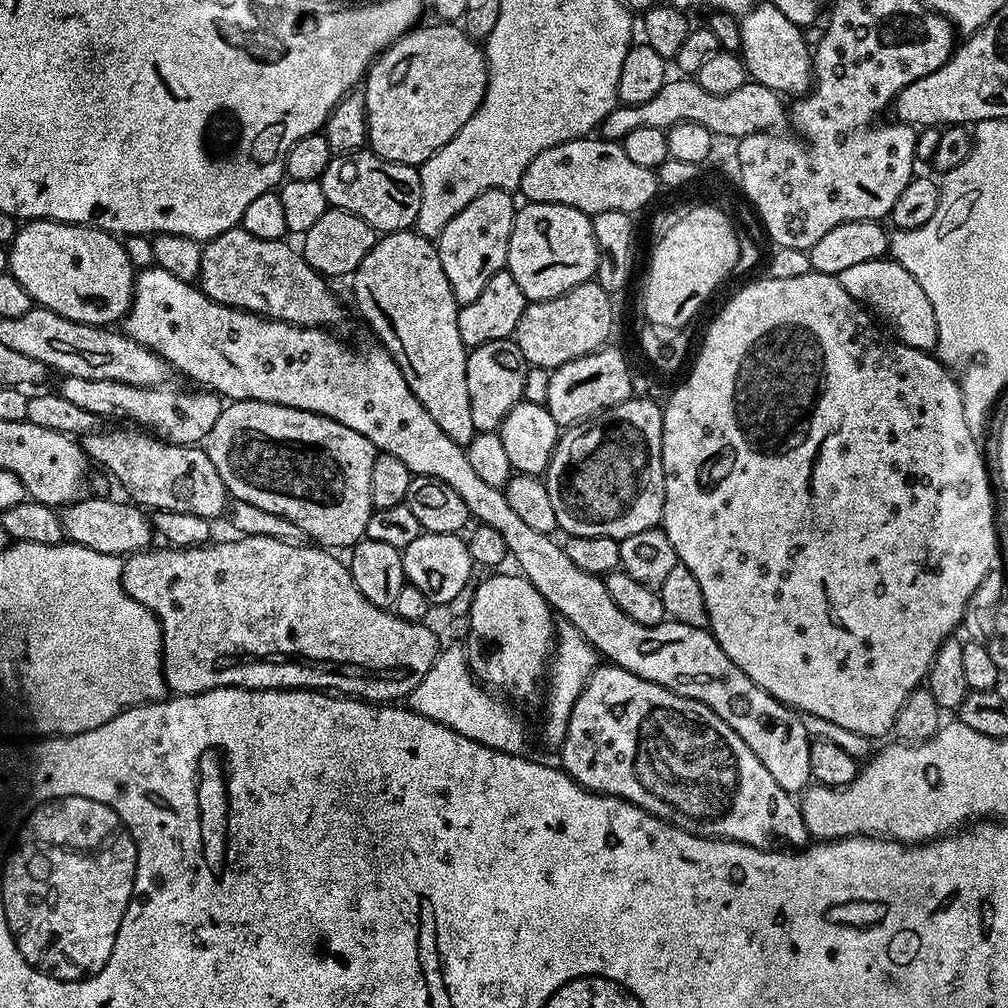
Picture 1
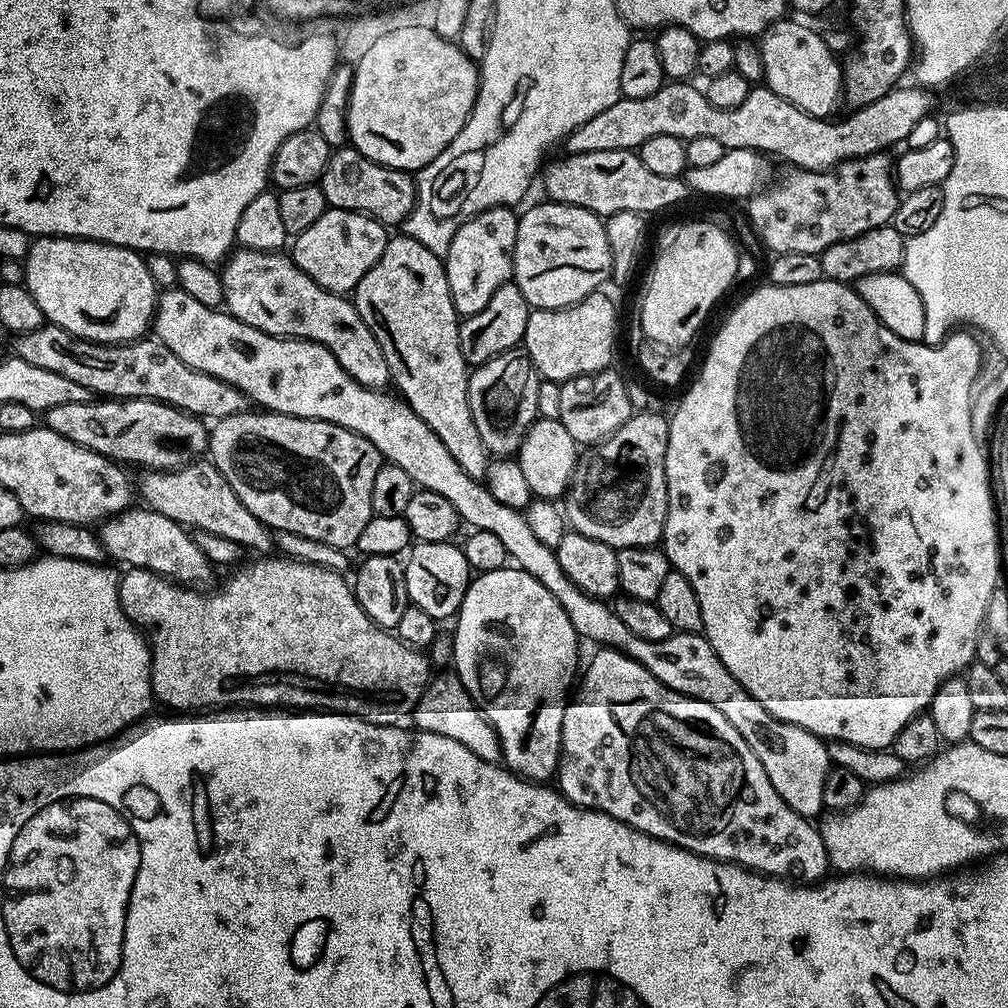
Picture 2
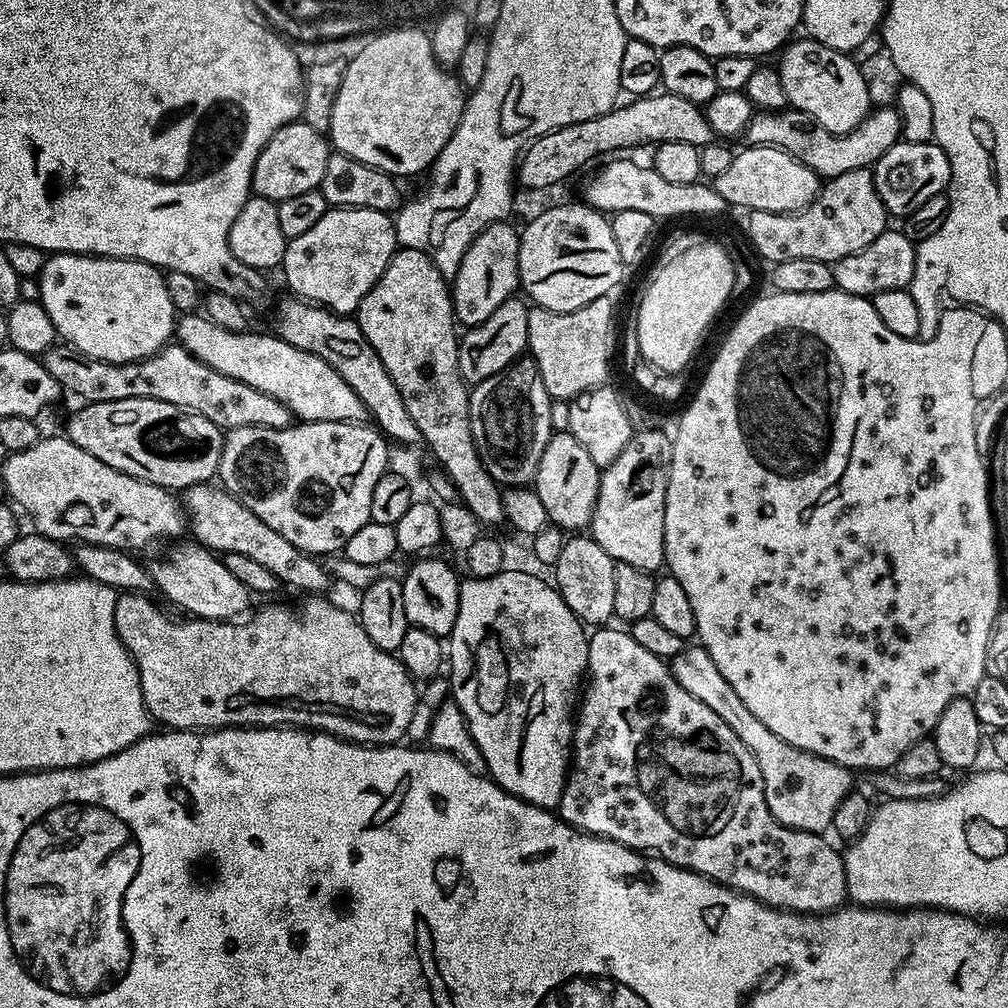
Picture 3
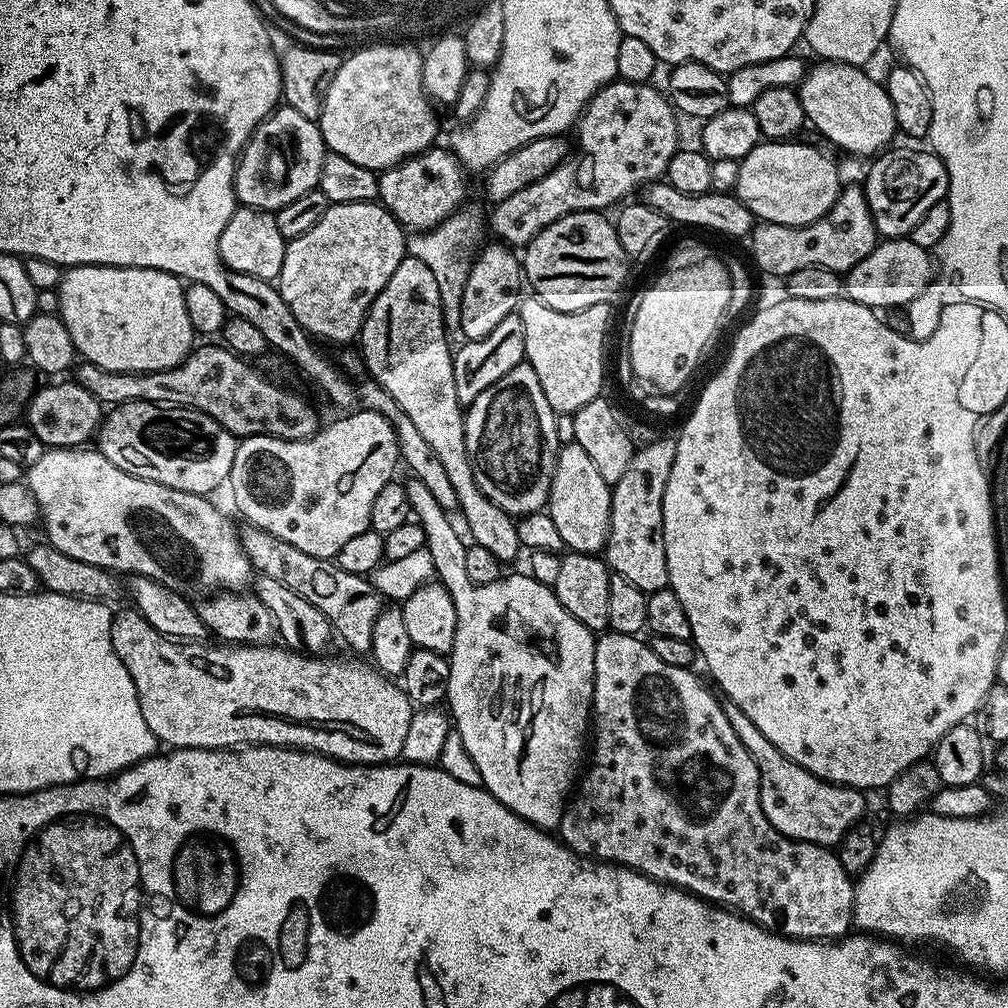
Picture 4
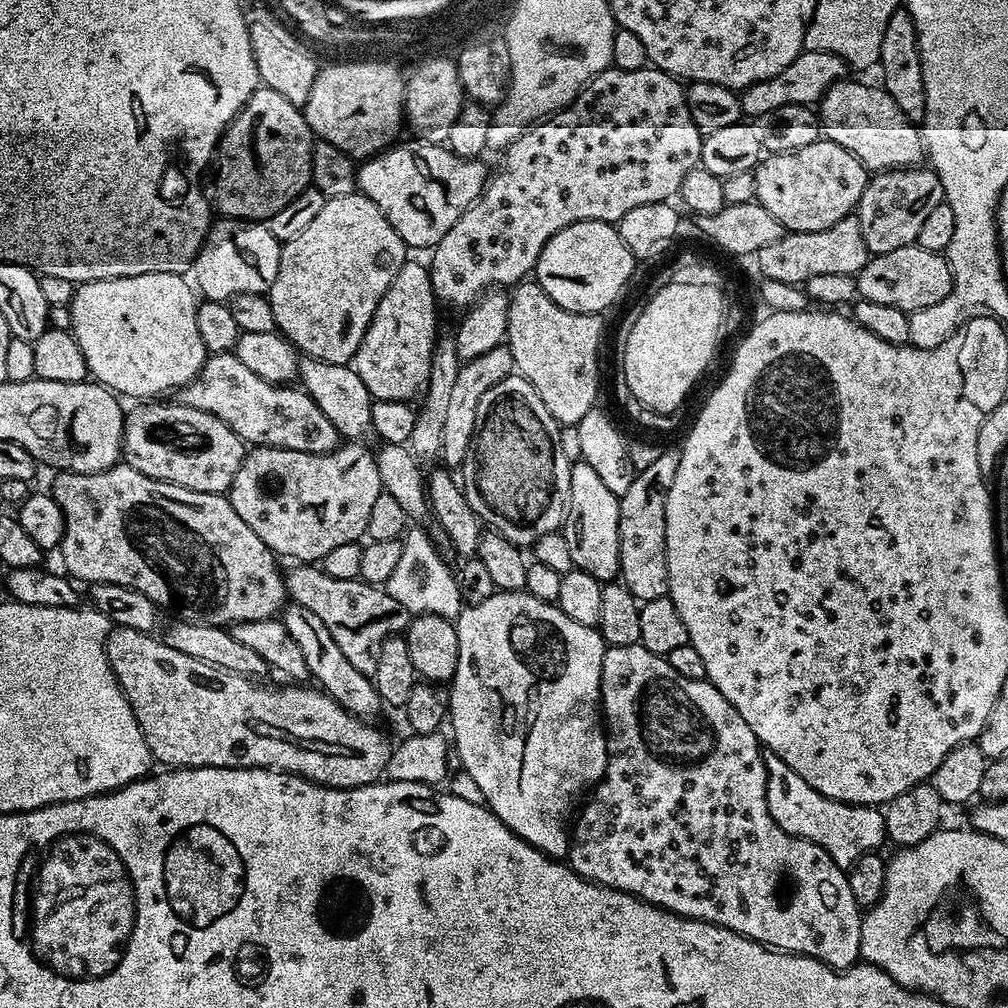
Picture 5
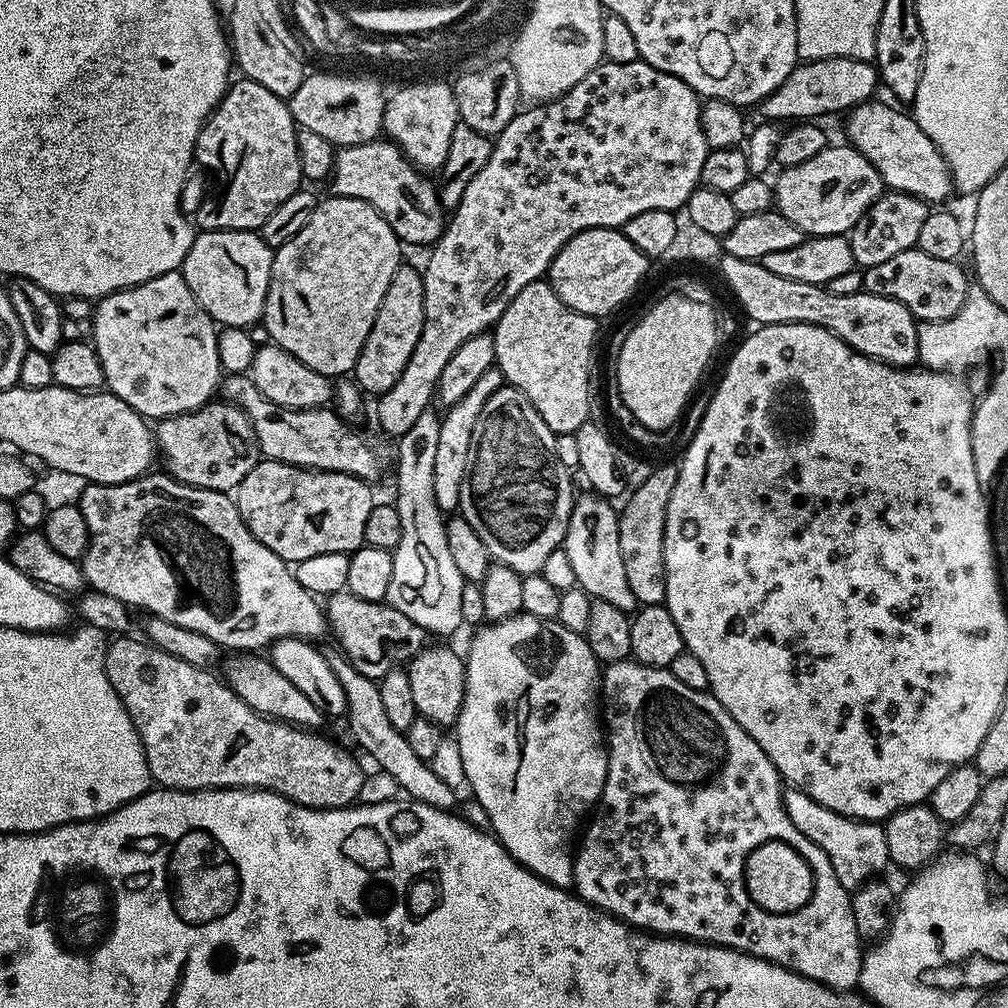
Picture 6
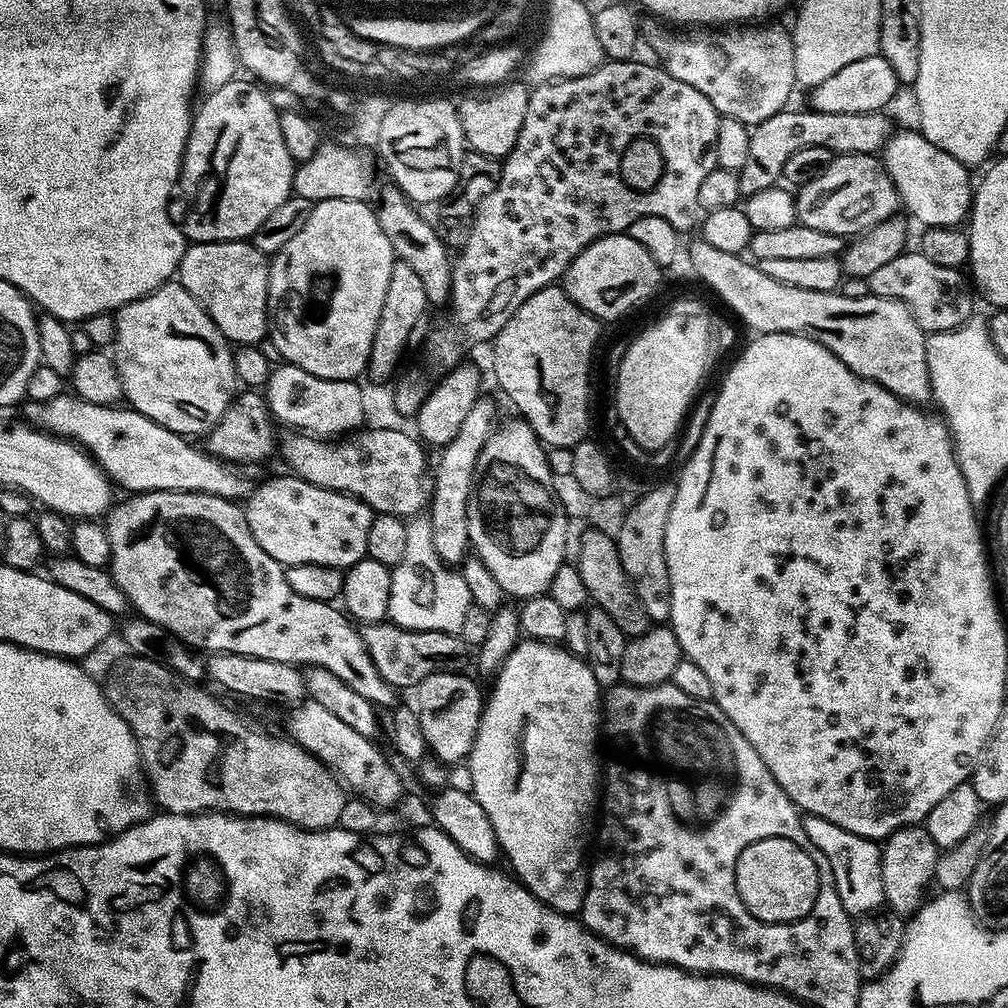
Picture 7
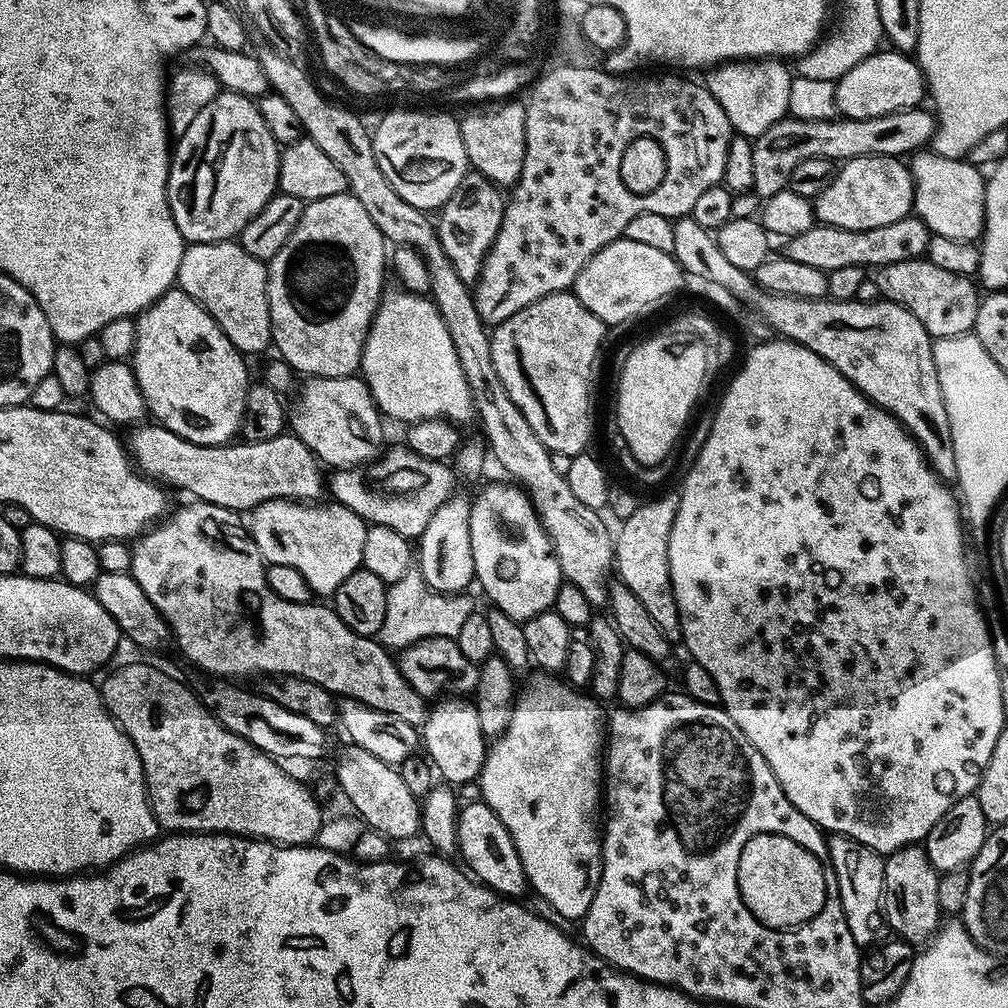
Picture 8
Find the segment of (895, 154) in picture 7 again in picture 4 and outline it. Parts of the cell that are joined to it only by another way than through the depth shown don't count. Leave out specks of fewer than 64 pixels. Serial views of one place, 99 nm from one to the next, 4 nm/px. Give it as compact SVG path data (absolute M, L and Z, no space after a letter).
M820 60L805 71L798 85L798 95L805 121L811 127L813 124L834 147L872 158L893 143L891 140L898 136L898 129L887 87L864 71L855 64Z

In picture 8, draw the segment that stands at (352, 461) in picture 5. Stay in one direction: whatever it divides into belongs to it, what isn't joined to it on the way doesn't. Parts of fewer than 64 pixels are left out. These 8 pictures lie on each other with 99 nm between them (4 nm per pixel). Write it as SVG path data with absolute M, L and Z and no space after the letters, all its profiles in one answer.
M271 500L262 502L251 509L250 535L260 551L260 559L265 565L294 566L310 586L317 597L335 597L338 586L350 578L362 566L362 546L366 542L368 524L354 510L335 502L305 502L303 500Z

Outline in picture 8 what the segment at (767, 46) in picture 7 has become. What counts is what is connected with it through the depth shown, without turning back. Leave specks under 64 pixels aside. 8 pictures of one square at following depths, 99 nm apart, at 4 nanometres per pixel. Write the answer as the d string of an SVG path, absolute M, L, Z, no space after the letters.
M765 58L755 62L729 62L717 64L707 73L706 87L710 94L726 110L726 118L730 118L733 133L755 138L766 134L774 122L783 120L789 115L790 86L793 73L783 59Z

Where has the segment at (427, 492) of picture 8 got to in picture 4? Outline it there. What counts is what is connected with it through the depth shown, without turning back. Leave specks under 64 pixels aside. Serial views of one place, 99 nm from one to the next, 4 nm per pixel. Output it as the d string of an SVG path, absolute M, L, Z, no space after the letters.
M204 342L201 346L193 347L192 351L188 353L188 356L182 361L176 368L170 370L158 370L157 372L111 372L110 370L102 370L98 366L84 362L75 369L76 376L74 376L75 383L81 384L86 390L90 390L90 394L94 394L94 398L99 400L101 405L115 406L118 404L125 404L131 400L145 400L151 404L167 404L174 408L193 408L198 410L202 414L206 414L210 418L214 418L214 422L218 422L226 430L230 430L230 434L237 438L243 438L246 436L269 436L270 438L282 438L283 440L305 440L313 436L315 432L320 431L322 427L322 419L318 413L312 409L312 404L304 396L299 396L296 392L291 392L288 388L279 388L272 380L267 380L258 369L255 368L255 363L249 362L245 357L237 356L236 353L231 352L229 348L225 348L223 343L220 342Z

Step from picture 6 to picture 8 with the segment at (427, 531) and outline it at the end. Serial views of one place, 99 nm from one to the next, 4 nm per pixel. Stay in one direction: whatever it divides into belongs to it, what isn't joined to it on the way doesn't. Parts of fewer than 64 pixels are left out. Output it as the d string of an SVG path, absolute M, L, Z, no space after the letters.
M418 570L410 571L406 574L406 578L388 585L386 618L382 621L378 639L389 650L403 650L414 642L426 638L439 636L454 638L474 610L470 597L468 594L444 596L441 592L434 591Z

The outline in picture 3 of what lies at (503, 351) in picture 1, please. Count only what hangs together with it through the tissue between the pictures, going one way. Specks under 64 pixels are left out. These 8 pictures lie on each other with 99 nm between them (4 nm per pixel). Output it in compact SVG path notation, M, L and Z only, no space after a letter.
M521 358L506 366L498 374L486 378L475 385L468 394L468 413L470 414L470 430L474 434L474 442L478 454L482 458L482 466L501 486L528 486L538 474L538 462L542 462L542 450L546 450L546 442L554 435L550 420L552 397L542 382L542 374L536 361Z

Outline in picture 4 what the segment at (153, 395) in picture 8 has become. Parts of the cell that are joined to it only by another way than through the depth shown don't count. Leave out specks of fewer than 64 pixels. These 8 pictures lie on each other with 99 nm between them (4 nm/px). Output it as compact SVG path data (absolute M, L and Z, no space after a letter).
M74 266L63 269L60 277L58 315L87 363L111 372L170 370L194 347L184 290L179 276L153 268Z

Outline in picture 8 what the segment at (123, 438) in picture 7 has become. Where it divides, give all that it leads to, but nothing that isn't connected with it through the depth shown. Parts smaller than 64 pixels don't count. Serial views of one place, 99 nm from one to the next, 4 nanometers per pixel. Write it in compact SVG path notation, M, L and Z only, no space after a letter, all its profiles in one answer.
M144 422L133 427L126 436L126 447L139 471L143 475L167 486L169 489L181 488L189 492L189 497L205 504L222 506L231 512L247 513L262 502L271 500L303 500L316 502L326 492L326 472L314 453L291 434L275 436L269 440L249 440L227 444L195 444L178 434L174 434L163 424Z

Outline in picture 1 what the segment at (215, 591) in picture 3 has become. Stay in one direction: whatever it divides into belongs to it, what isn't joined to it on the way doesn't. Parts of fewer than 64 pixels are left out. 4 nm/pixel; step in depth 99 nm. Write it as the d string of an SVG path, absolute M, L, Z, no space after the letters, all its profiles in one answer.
M87 496L59 509L62 530L71 543L121 558L133 552L142 552L153 543L152 521L145 509L123 499L107 500L104 496Z

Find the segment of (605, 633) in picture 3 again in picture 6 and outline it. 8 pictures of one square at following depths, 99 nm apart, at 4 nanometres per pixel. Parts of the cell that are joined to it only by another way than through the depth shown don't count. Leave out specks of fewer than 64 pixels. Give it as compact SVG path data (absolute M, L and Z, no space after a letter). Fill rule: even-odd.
M629 658L614 662L603 669L602 724L606 729L608 773L600 799L596 801L594 811L587 821L588 833L585 836L583 833L579 837L578 847L574 852L572 862L574 878L572 882L576 895L594 908L601 908L603 912L608 912L611 916L618 917L619 920L627 920L634 928L661 936L674 936L706 944L721 944L724 948L734 948L737 952L744 952L748 956L757 956L758 959L768 960L771 964L781 964L783 968L797 972L799 976L816 980L827 988L833 988L836 992L847 992L855 989L860 983L862 941L854 926L852 898L849 889L844 888L842 882L838 882L838 874L834 874L834 866L830 862L830 858L826 858L824 851L818 846L814 846L814 842L810 842L810 838L800 836L798 826L794 826L794 822L790 822L790 814L786 814L784 809L785 789L780 788L780 784L782 785L780 773L776 771L770 762L770 758L762 750L762 746L758 746L758 742L754 742L754 738L750 738L750 734L746 734L746 730L742 730L742 726L738 726L738 722L734 722L734 718L724 709L722 702L718 702L711 691L690 690L690 686L678 682L678 678L674 678L674 674L667 668L646 666ZM778 834L800 836L799 844L804 853L804 860L806 860L806 864L810 864L810 868L814 868L814 878L816 878L818 890L814 890L806 896L806 900L802 902L804 904L802 912L798 912L794 916L772 918L772 916L760 912L746 898L740 874L742 874L744 854L752 846L760 844L762 840Z

